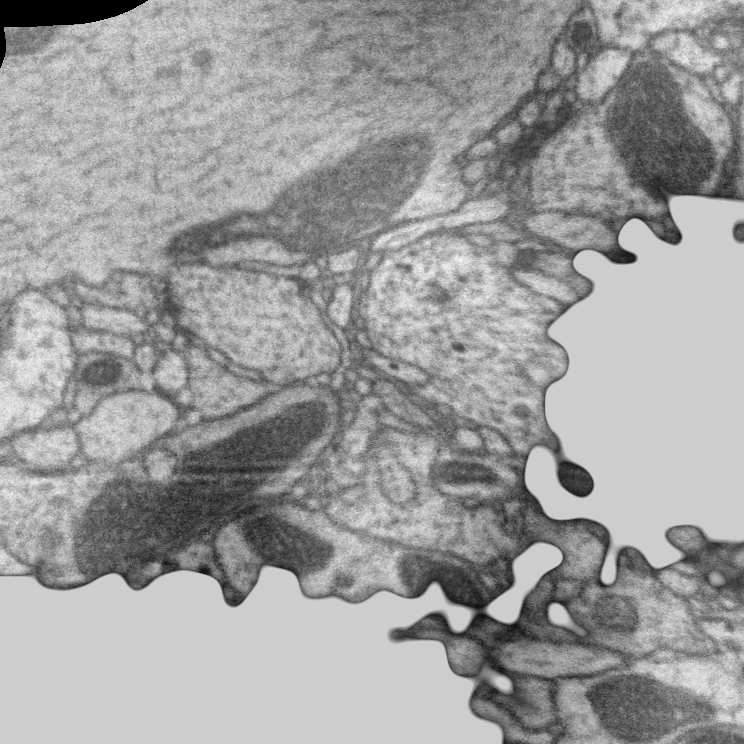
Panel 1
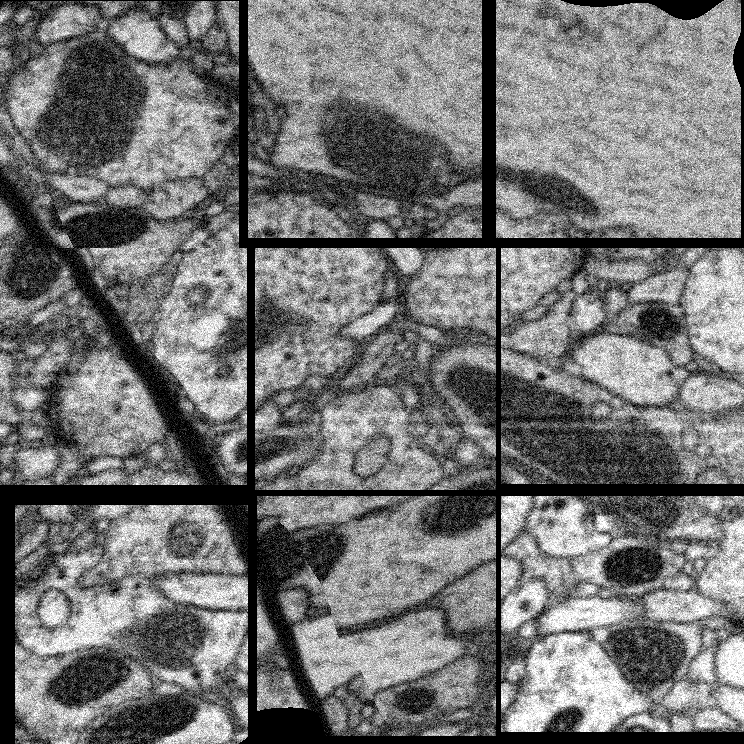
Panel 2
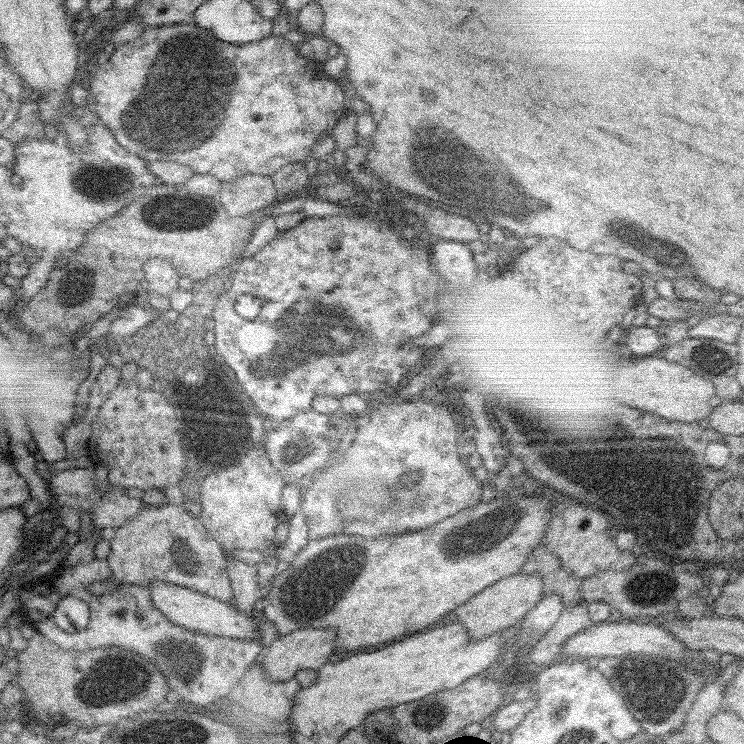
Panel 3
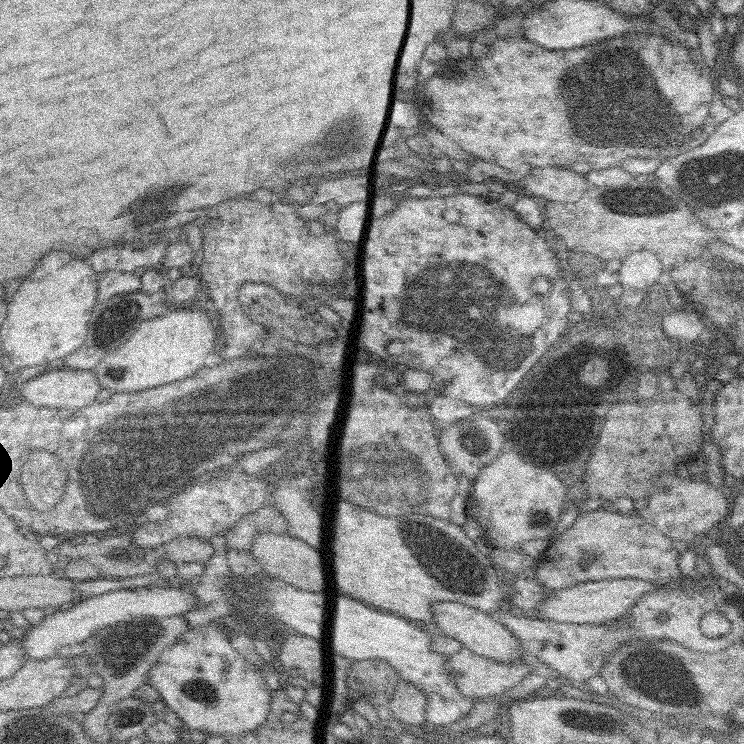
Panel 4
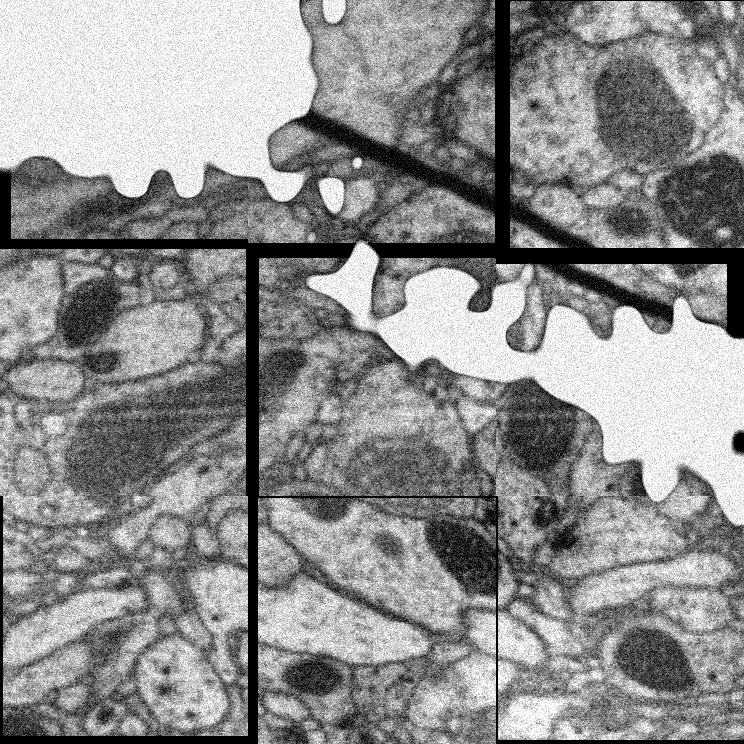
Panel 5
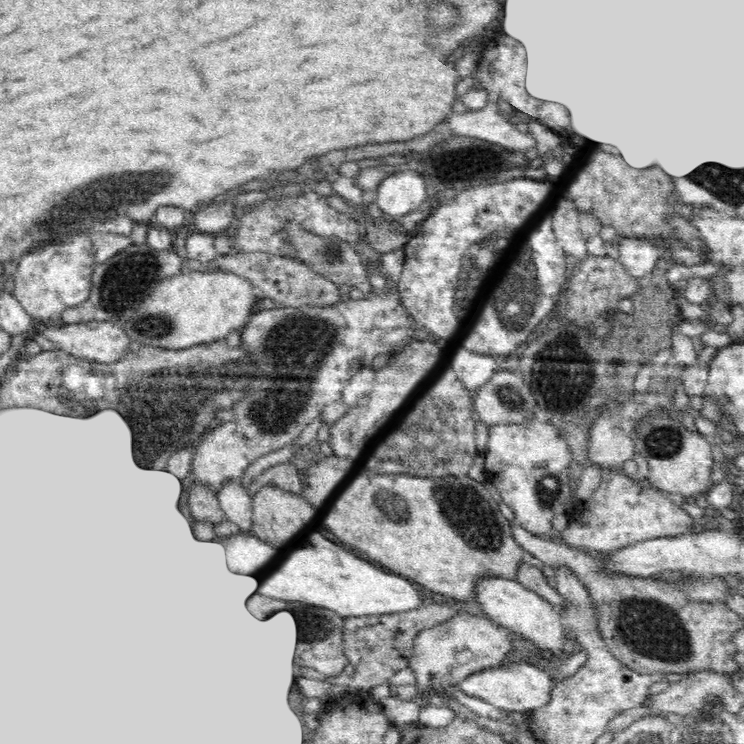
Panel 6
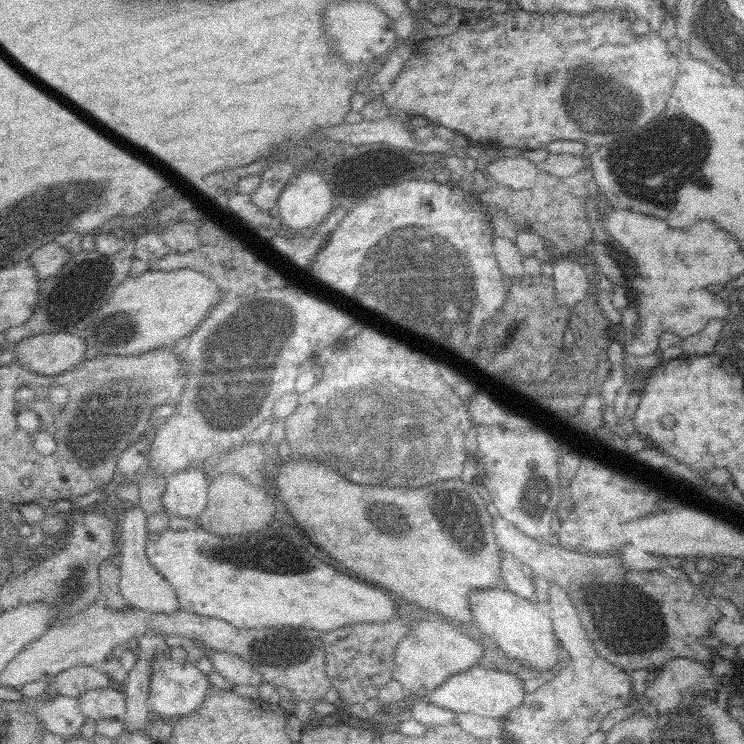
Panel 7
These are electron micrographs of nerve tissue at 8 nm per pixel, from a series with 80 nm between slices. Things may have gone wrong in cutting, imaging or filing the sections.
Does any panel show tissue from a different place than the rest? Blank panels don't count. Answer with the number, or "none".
none

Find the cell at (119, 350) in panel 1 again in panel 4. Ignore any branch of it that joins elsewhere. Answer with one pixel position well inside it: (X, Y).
(110, 284)

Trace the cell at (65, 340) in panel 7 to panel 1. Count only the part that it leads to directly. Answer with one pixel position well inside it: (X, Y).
(52, 448)

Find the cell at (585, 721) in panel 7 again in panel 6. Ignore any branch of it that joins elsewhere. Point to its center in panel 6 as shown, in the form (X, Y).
(581, 707)

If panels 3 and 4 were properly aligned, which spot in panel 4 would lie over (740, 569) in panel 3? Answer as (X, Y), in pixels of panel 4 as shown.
(31, 538)

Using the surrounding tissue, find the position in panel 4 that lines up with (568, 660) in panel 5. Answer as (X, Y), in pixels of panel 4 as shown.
(562, 667)

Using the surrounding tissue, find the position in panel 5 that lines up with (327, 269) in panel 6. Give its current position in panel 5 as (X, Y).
(298, 293)

